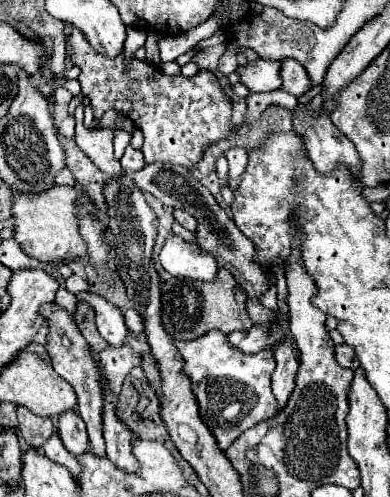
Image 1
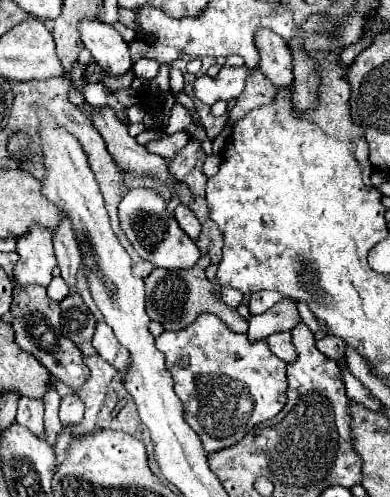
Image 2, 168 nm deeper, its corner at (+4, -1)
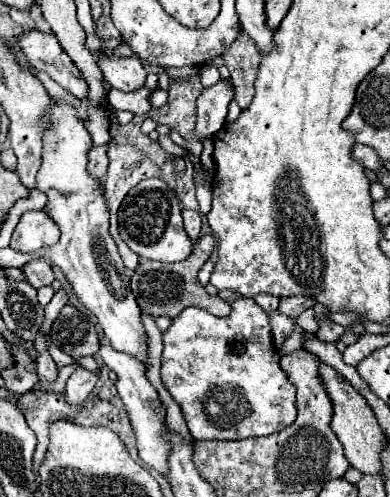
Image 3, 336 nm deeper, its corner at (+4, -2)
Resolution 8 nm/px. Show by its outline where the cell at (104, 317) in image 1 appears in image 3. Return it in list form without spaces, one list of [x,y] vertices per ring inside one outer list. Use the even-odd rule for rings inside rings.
[[[106,341],[100,345],[98,351],[100,359],[118,375],[116,379],[116,389],[120,399],[126,405],[130,423],[134,427],[136,439],[138,439],[138,455],[142,457],[142,461],[150,467],[154,467],[156,471],[160,471],[162,475],[166,473],[168,465],[166,465],[166,457],[168,457],[168,445],[164,445],[164,439],[160,437],[162,433],[162,417],[164,417],[164,409],[158,401],[156,389],[150,385],[150,381],[146,379],[146,367],[142,365],[142,361],[136,361],[136,357],[126,357],[128,353],[120,353],[116,349],[112,349]]]

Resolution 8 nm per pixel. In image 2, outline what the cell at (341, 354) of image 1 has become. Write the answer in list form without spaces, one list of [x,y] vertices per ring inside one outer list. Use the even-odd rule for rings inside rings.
[[[332,334],[324,336],[322,340],[318,340],[316,346],[318,346],[320,352],[324,352],[332,360],[340,360],[340,356],[344,356],[344,348],[346,348],[344,340],[338,338],[338,336],[332,336]]]

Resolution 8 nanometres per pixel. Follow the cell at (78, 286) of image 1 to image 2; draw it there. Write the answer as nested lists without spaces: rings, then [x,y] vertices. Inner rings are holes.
[[[52,278],[52,282],[46,286],[46,292],[48,292],[48,298],[52,298],[54,302],[60,302],[68,296],[68,286],[62,278]]]

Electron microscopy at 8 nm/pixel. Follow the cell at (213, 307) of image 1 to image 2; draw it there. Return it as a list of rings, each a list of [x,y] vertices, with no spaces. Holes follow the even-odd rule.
[[[202,254],[200,260],[186,270],[166,270],[166,268],[154,268],[146,278],[146,312],[152,320],[160,322],[164,330],[182,330],[188,324],[192,324],[202,312],[210,312],[218,316],[230,330],[234,332],[248,332],[248,322],[238,314],[238,310],[226,306],[214,292],[214,284],[206,278],[204,270],[210,266],[210,256]]]

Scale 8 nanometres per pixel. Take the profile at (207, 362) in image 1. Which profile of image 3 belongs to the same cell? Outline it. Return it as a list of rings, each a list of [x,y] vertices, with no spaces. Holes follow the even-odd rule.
[[[236,299],[228,317],[214,317],[204,309],[188,307],[172,319],[172,325],[162,337],[162,383],[180,405],[190,435],[196,441],[232,441],[270,435],[288,427],[296,419],[296,389],[292,389],[292,383],[280,369],[280,353],[272,345],[268,315],[254,303],[254,299]]]

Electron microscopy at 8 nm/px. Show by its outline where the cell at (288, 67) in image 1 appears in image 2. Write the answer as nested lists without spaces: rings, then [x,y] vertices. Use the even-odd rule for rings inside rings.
[[[258,28],[254,44],[260,54],[260,70],[272,80],[274,86],[290,86],[292,74],[292,54],[286,40],[268,28]]]

